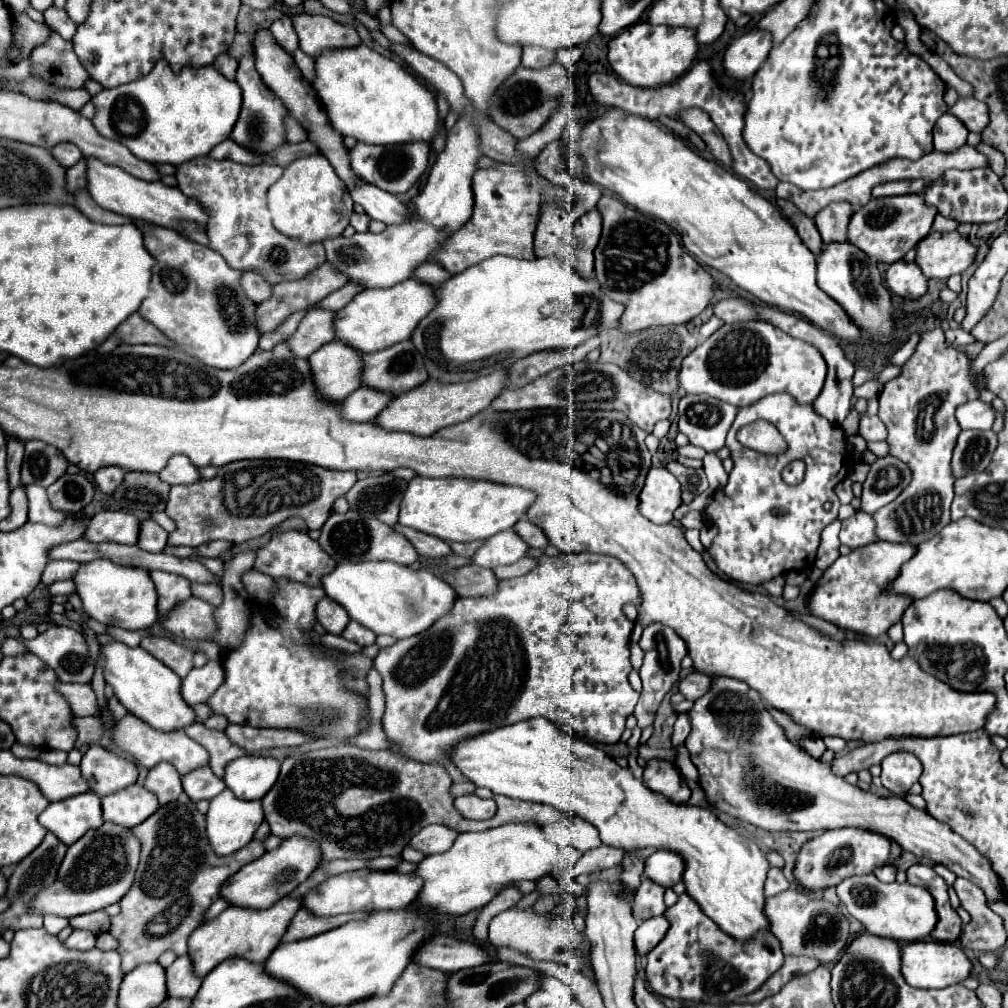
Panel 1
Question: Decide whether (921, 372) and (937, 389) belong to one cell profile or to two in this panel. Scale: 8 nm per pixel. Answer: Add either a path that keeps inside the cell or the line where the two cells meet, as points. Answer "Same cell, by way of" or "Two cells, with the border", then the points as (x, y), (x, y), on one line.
Same cell, by way of (925, 388)

